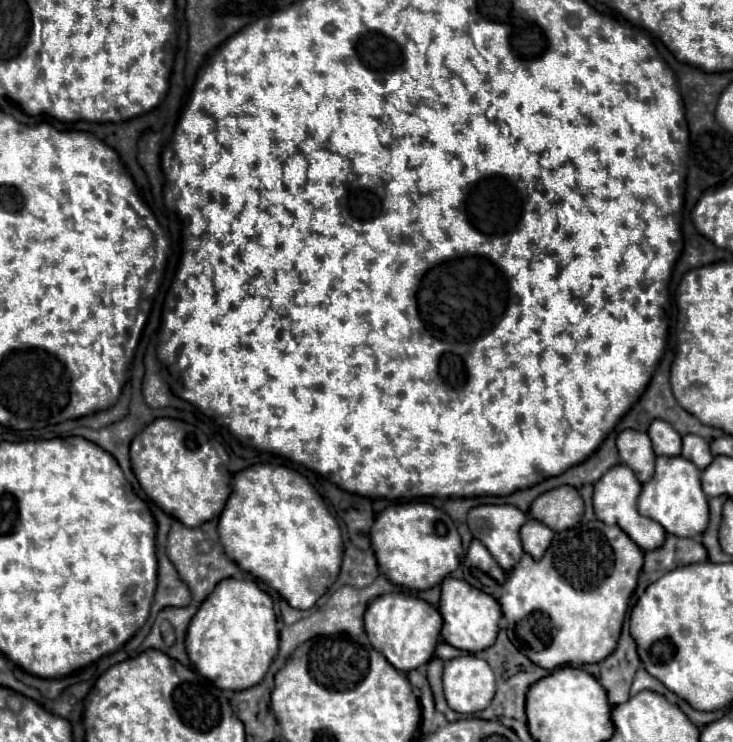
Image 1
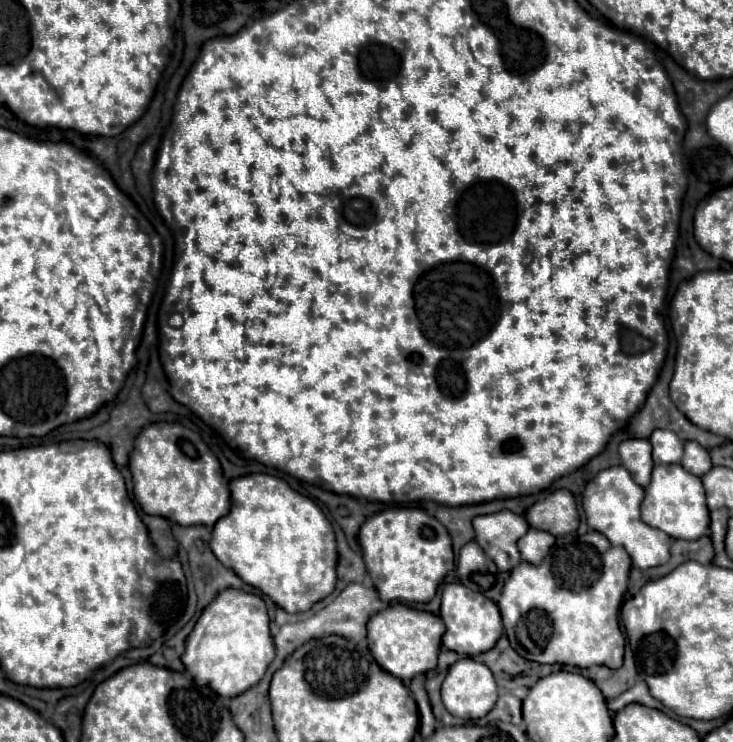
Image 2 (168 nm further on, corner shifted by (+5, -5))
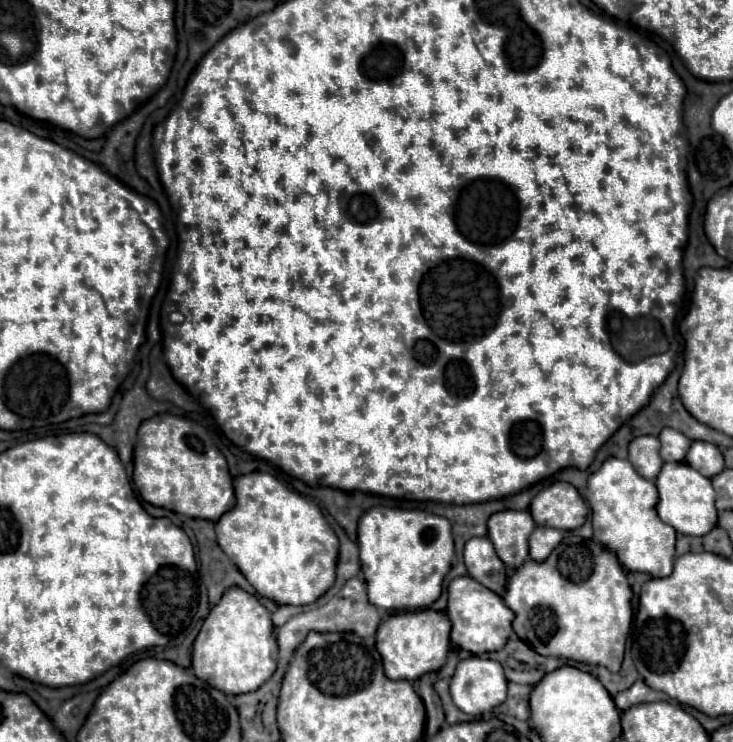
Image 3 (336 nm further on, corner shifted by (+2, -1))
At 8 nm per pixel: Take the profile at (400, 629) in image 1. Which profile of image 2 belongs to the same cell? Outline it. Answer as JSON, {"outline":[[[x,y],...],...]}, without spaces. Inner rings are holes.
{"outline":[[[396,603],[384,611],[378,611],[368,621],[368,649],[384,671],[402,681],[410,681],[414,675],[436,667],[442,633],[444,621],[438,615]]]}

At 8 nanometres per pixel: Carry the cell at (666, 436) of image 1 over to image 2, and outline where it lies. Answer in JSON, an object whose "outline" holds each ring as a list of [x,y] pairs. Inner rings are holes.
{"outline":[[[656,429],[650,435],[654,463],[680,463],[684,441],[670,429]]]}

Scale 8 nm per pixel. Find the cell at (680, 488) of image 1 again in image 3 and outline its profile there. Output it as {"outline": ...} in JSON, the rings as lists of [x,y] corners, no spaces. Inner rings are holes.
{"outline":[[[665,463],[661,473],[655,479],[659,489],[657,513],[661,521],[671,525],[677,533],[683,535],[707,535],[717,525],[717,509],[715,509],[715,489],[711,479],[699,475],[687,463]]]}

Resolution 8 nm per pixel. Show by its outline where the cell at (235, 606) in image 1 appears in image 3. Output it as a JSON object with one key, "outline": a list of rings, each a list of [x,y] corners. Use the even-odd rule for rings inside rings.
{"outline":[[[239,587],[223,593],[221,601],[209,611],[203,627],[193,643],[193,671],[211,687],[227,693],[241,695],[257,691],[277,667],[277,639],[271,623],[271,613],[259,599]]]}

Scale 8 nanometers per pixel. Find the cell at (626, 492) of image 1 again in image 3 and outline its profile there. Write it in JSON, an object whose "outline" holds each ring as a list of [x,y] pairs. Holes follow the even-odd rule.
{"outline":[[[609,457],[587,479],[587,503],[592,511],[595,541],[611,547],[627,571],[667,577],[673,571],[675,529],[655,515],[655,499],[659,499],[655,483],[643,479],[627,459]]]}

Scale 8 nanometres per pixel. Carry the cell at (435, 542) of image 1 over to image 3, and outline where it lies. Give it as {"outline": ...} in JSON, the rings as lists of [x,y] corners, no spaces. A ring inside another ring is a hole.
{"outline":[[[371,507],[359,519],[359,561],[365,575],[369,603],[387,611],[421,609],[435,603],[453,561],[451,523],[419,509]]]}

